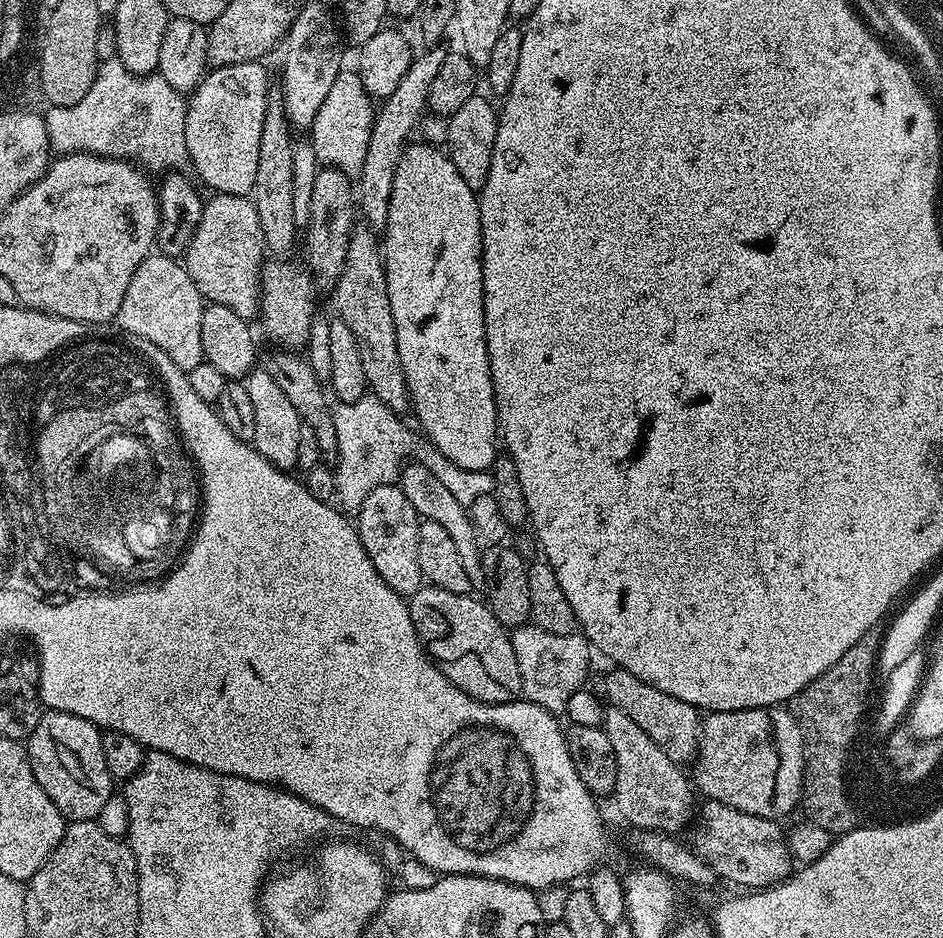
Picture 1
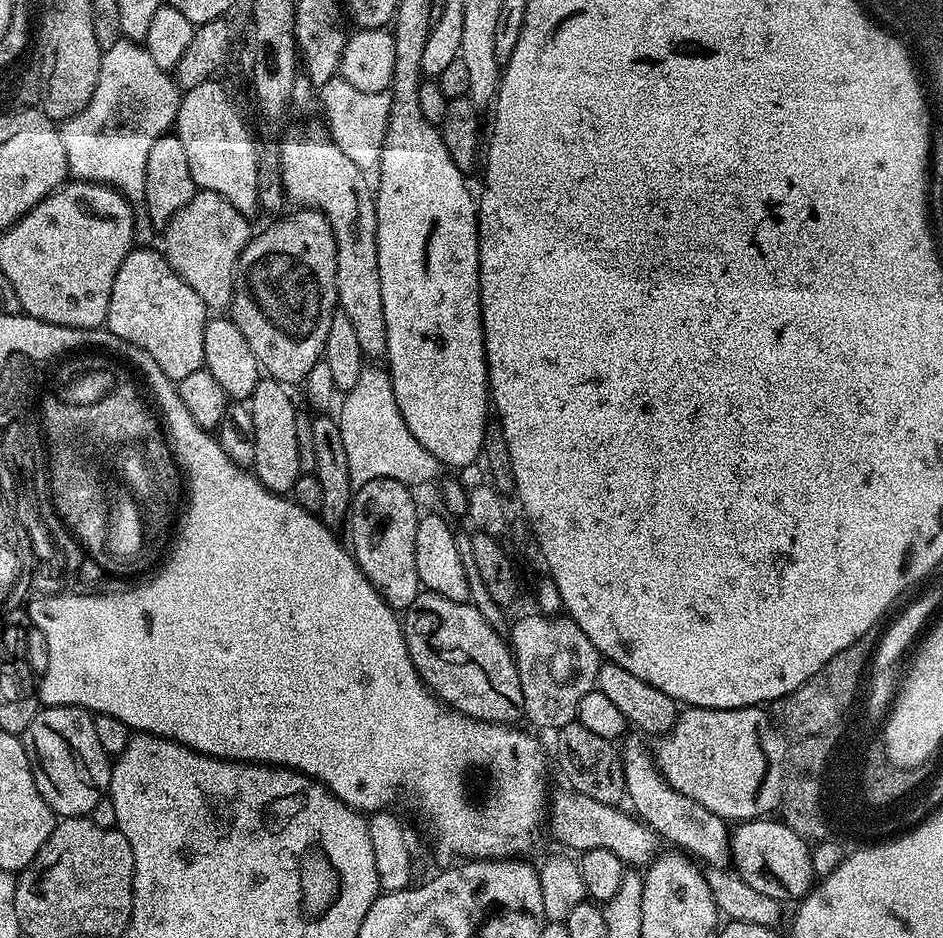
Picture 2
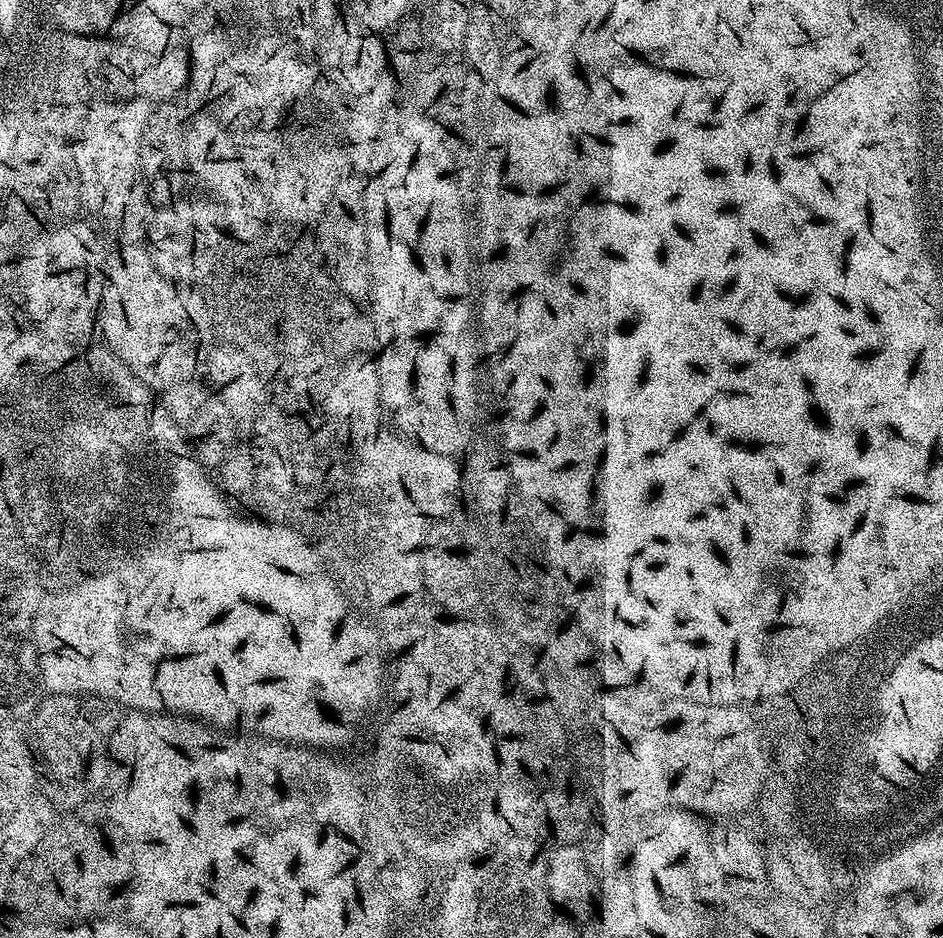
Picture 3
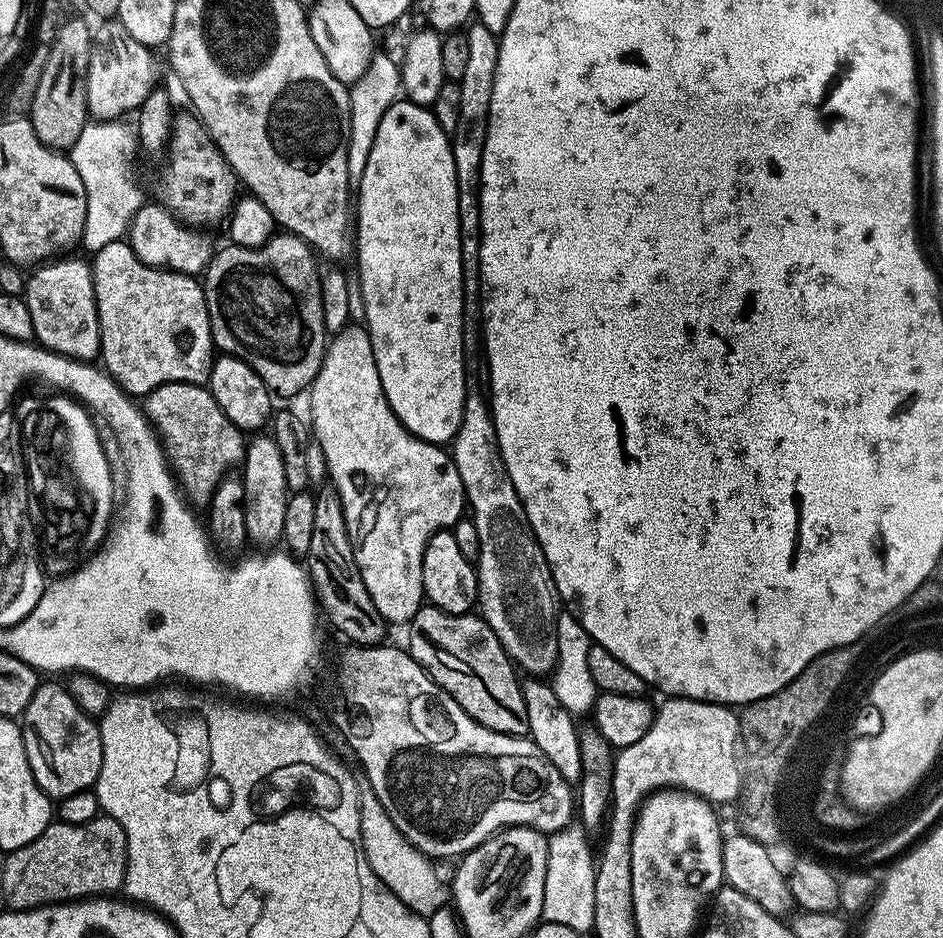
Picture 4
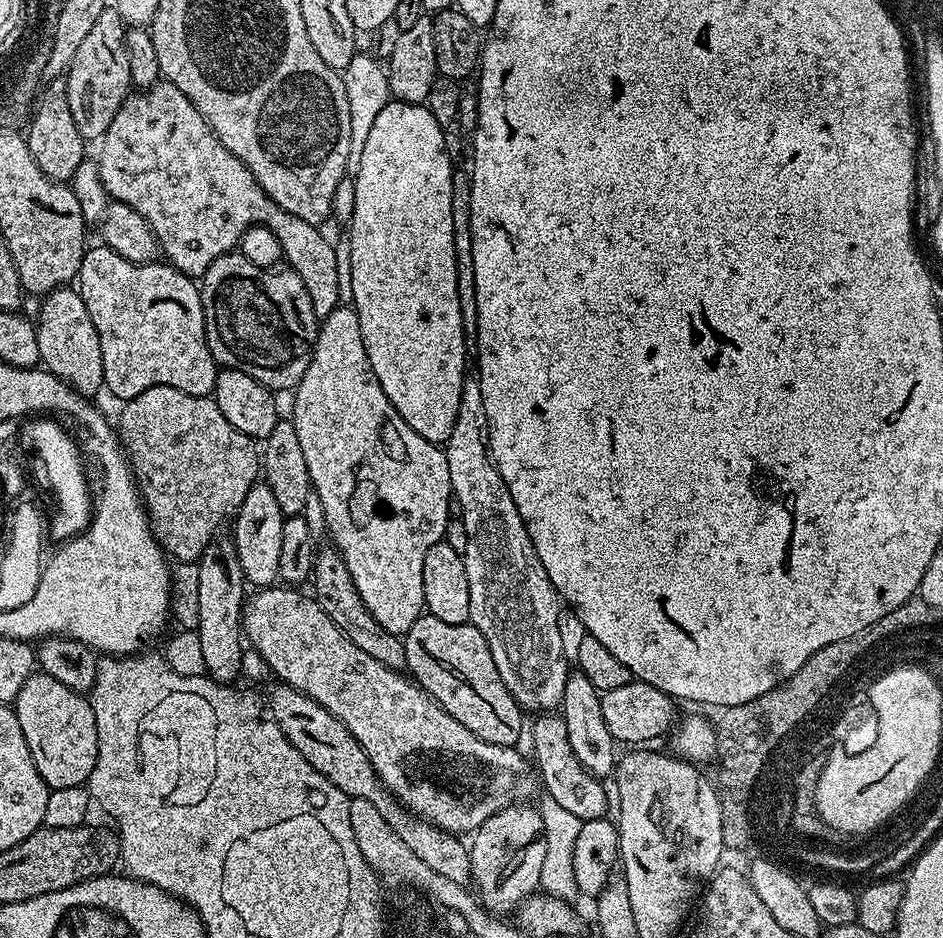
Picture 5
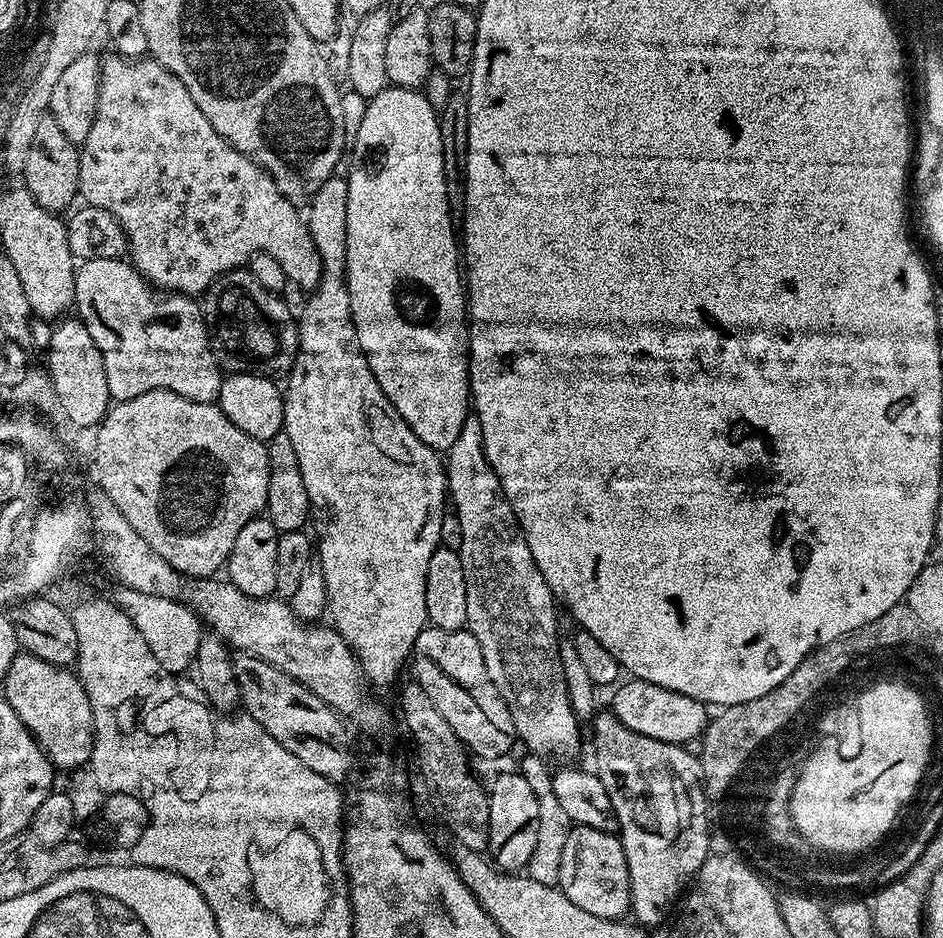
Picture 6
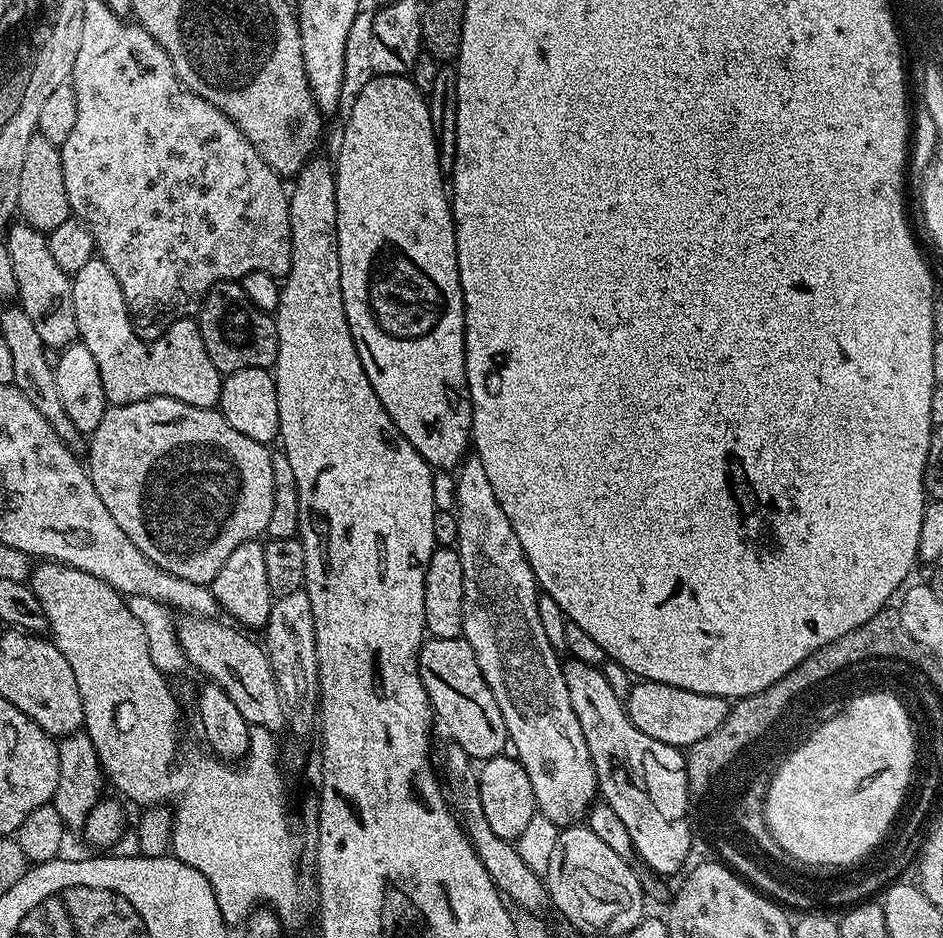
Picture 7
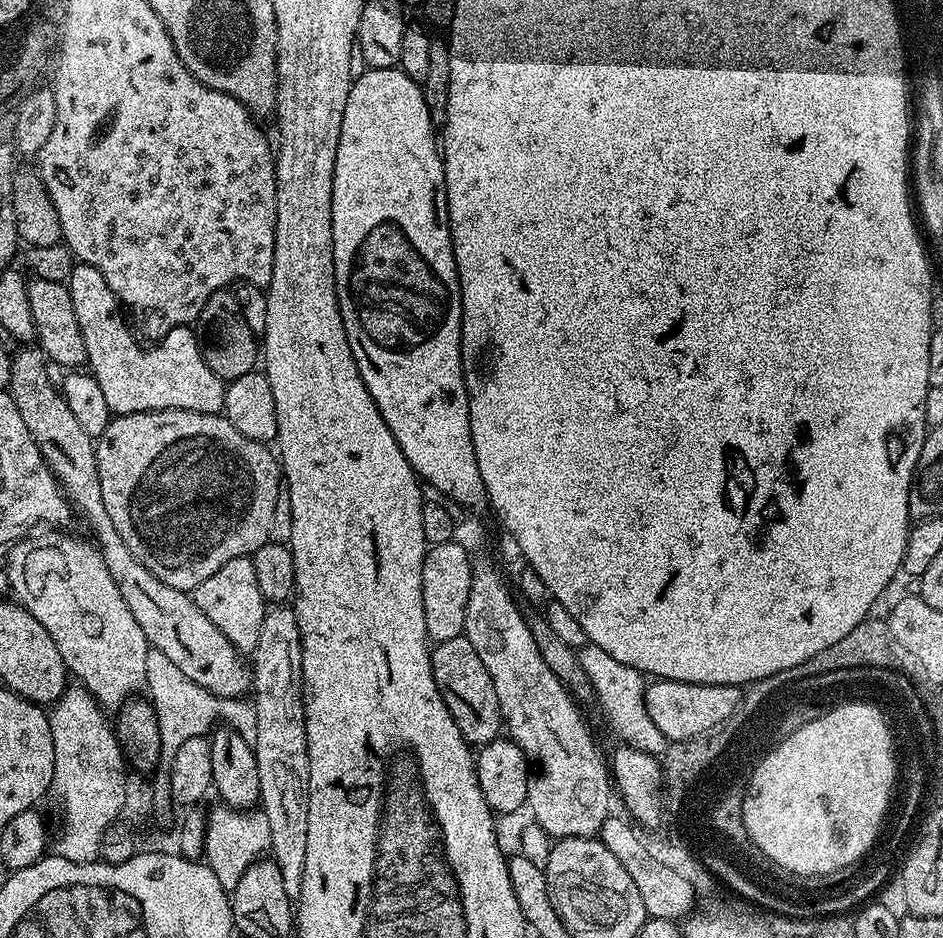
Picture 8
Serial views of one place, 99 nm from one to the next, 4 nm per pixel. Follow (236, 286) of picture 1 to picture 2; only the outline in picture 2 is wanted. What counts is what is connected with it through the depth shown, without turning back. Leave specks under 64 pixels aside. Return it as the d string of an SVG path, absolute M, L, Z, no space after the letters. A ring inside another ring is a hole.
M197 191L196 197L184 206L163 229L162 251L168 265L202 298L209 310L227 309L232 302L232 281L236 279L236 263L242 250L254 235L249 221L226 198L213 192Z

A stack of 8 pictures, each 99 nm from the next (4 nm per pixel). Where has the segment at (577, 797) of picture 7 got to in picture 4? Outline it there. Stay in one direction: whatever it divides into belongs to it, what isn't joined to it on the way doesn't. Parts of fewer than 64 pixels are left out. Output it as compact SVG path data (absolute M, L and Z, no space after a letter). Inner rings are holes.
M476 390L469 391L464 400L462 426L458 426L458 434L450 442L450 455L454 466L458 466L458 478L462 478L470 519L478 530L480 553L474 567L479 615L494 630L517 669L525 668L532 678L547 677L558 658L556 587L546 554L538 546L526 510L502 462L489 401L485 397L483 400Z

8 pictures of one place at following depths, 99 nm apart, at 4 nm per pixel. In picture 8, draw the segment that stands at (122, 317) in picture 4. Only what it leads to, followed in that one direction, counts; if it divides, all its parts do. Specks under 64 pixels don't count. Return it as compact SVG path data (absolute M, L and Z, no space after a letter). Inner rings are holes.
M77 263L66 283L72 294L74 314L78 314L78 326L82 326L82 342L86 342L88 355L87 367L106 398L106 406L110 406L110 410L115 415L125 416L135 412L153 412L154 410L190 410L202 414L223 413L225 381L219 380L214 370L210 370L210 366L204 361L202 344L196 341L191 327L171 328L163 333L159 342L151 346L145 346L143 343L136 344L137 337L129 321L125 317L125 321L120 317L120 312L122 313L120 301L112 293L110 286L106 286L106 278L102 278L102 274L94 270L94 266Z

